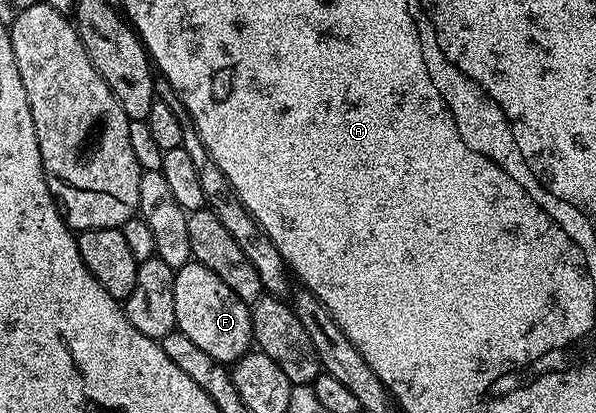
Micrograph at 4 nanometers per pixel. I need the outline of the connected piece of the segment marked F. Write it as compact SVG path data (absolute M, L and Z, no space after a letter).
M197 261L186 262L175 272L173 312L177 329L189 336L197 348L209 352L213 360L233 364L252 349L250 305L242 302L221 276Z

